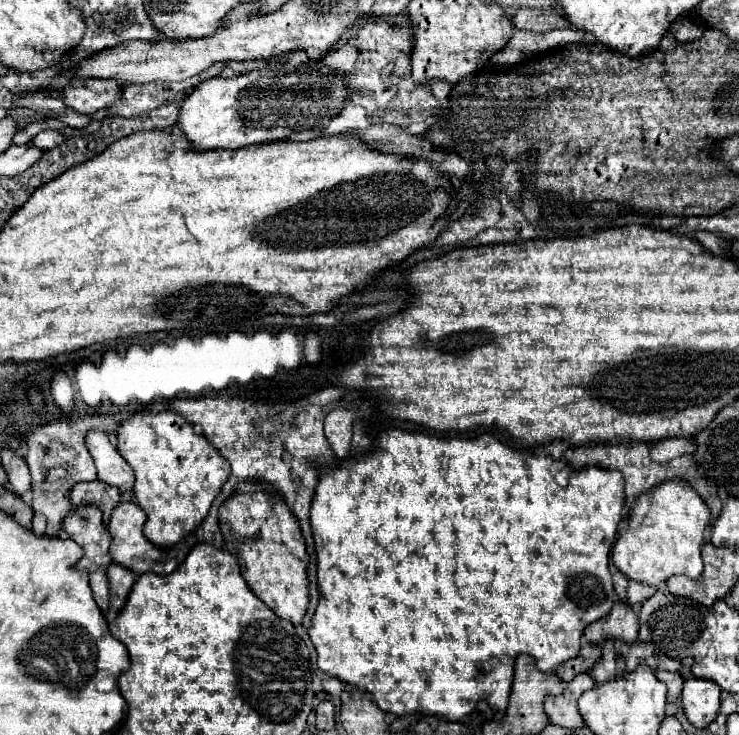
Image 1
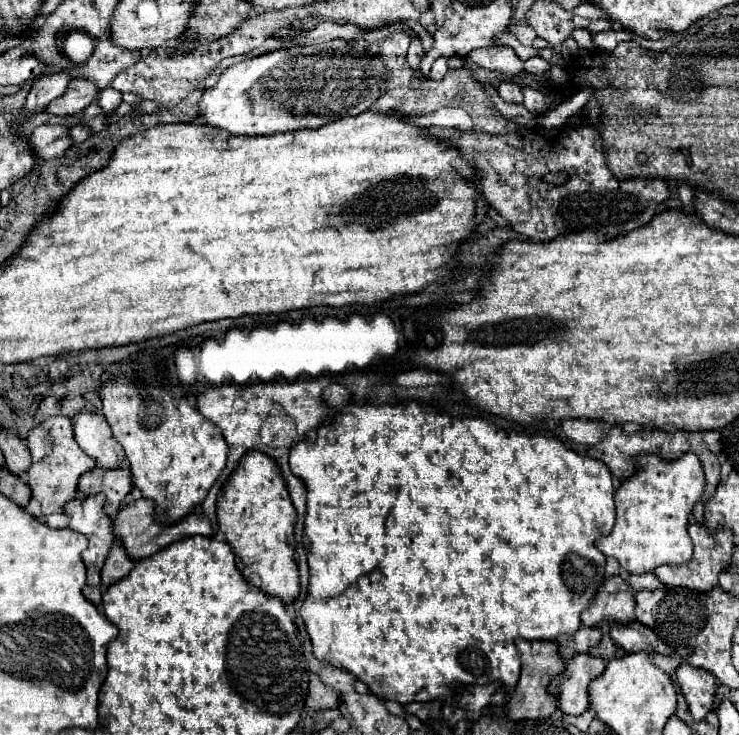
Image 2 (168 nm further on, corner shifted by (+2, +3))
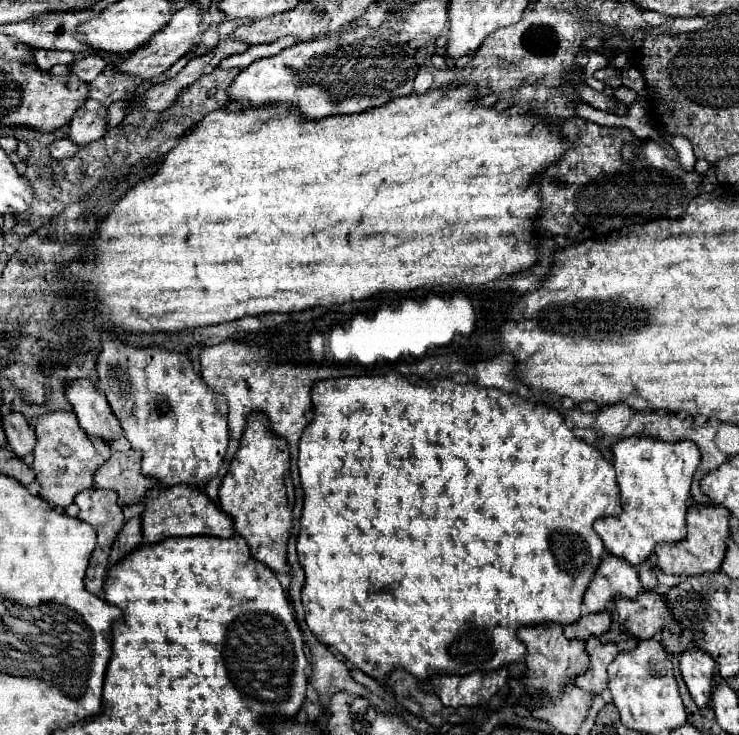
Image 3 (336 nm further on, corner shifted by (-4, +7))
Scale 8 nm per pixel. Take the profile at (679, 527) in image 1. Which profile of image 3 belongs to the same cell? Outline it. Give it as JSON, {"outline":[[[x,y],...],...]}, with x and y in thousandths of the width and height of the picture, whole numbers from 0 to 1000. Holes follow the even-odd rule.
{"outline":[[[859,592],[829,605],[829,624],[843,698],[835,703],[808,706],[802,720],[816,733],[827,755],[865,769],[884,758],[892,739],[919,739],[930,731],[927,698],[935,682],[935,654],[946,638],[949,616],[935,600],[913,605]]]}

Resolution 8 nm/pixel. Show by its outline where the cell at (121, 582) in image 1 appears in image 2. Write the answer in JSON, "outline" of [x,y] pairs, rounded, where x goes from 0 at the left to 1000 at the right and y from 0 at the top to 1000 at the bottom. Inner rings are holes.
{"outline":[[[156,733],[156,739],[153,739],[147,755],[145,755],[145,763],[142,763],[139,774],[137,774],[137,790],[139,790],[139,796],[147,799],[150,793],[166,788],[180,774],[180,769],[183,769],[183,763],[175,761],[166,739],[161,733]]]}

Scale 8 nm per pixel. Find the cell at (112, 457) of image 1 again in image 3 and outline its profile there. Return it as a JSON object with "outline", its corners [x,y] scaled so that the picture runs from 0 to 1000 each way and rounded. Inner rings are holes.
{"outline":[[[107,516],[91,527],[91,543],[99,551],[99,559],[107,570],[110,584],[142,603],[156,603],[164,595],[164,578],[153,565],[145,543],[134,535],[123,518]]]}

